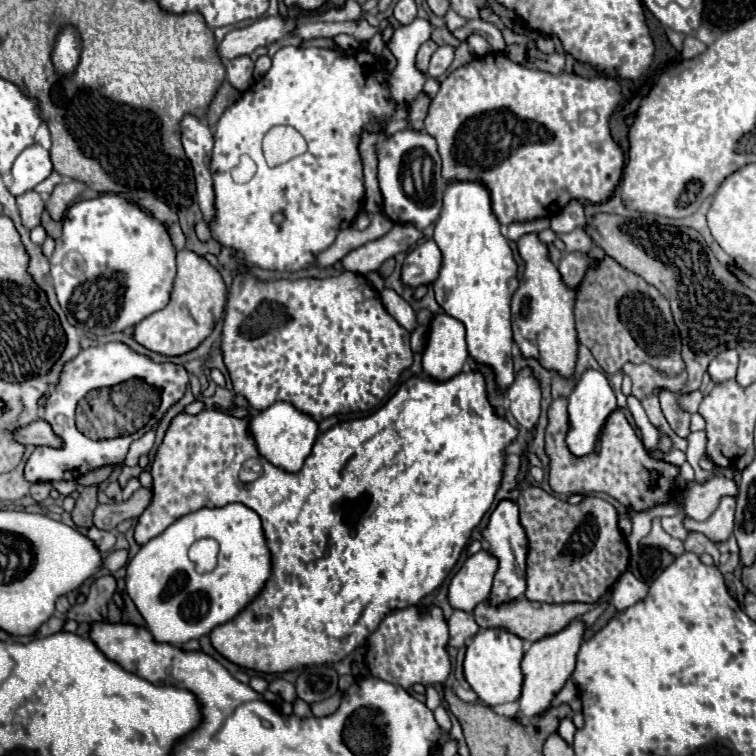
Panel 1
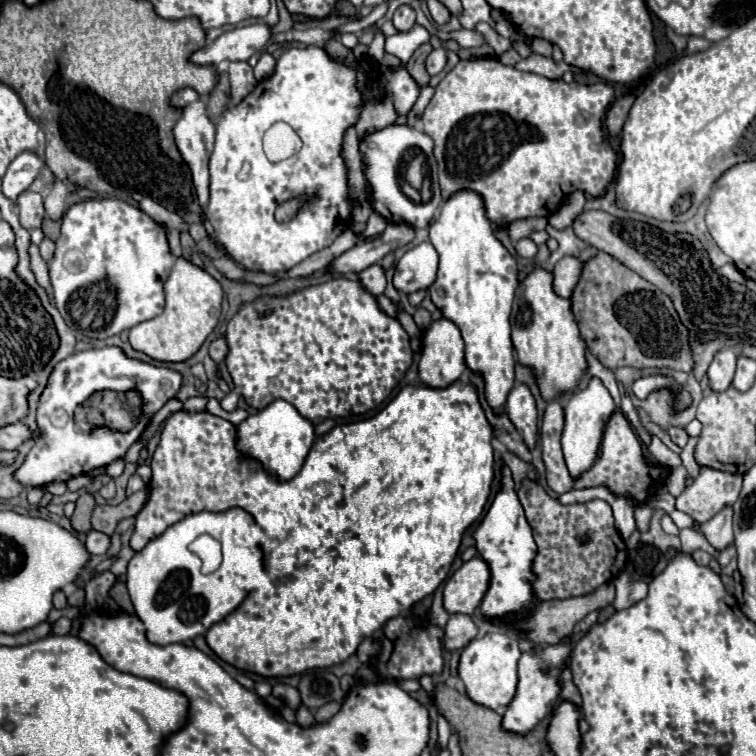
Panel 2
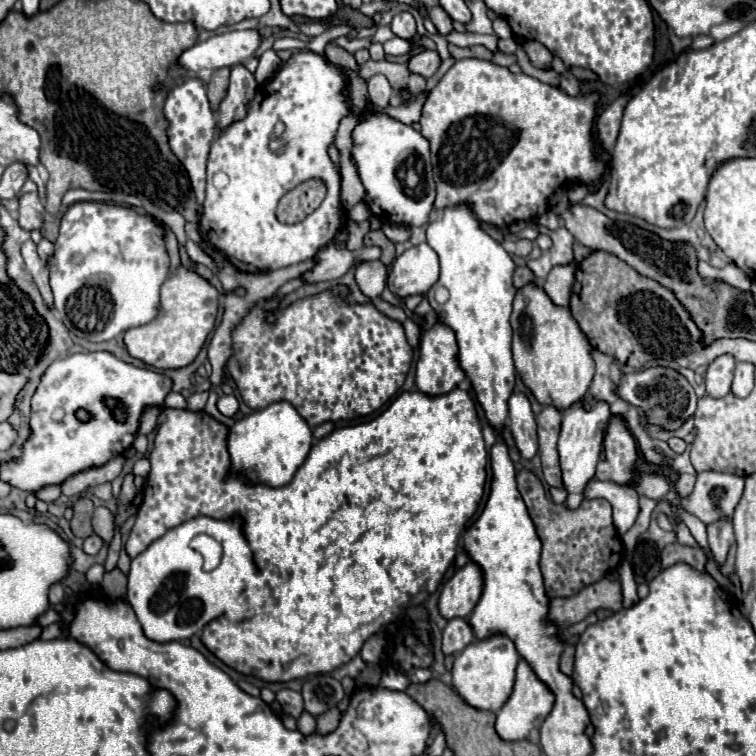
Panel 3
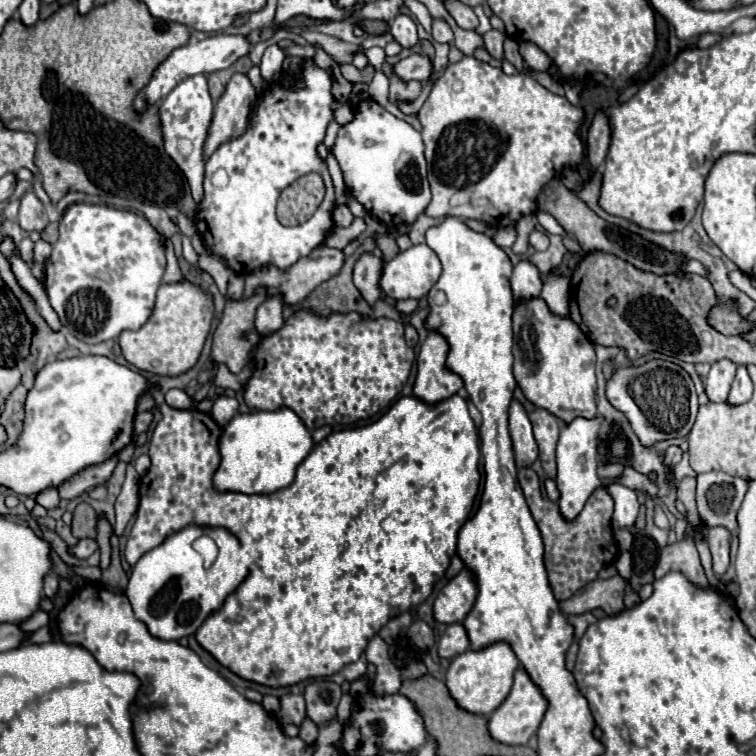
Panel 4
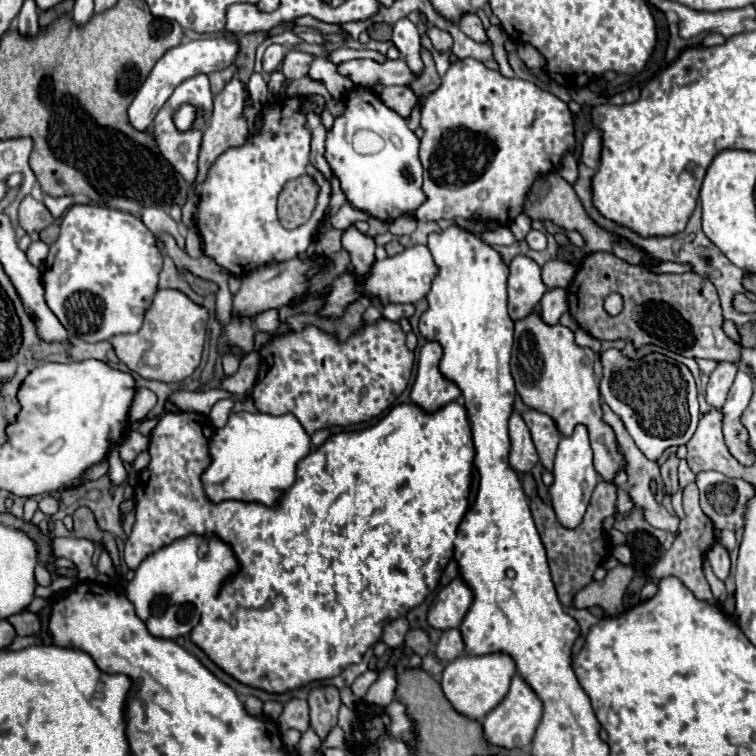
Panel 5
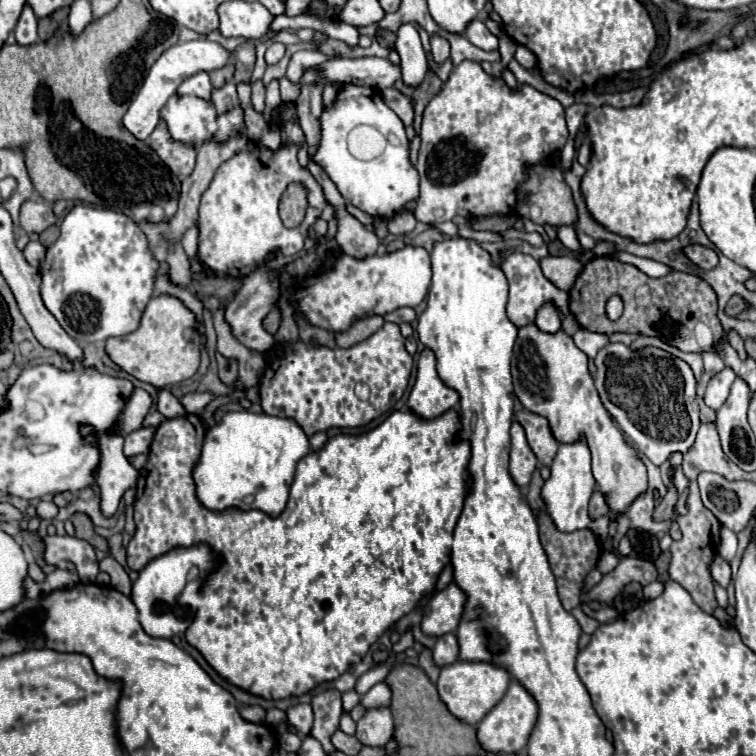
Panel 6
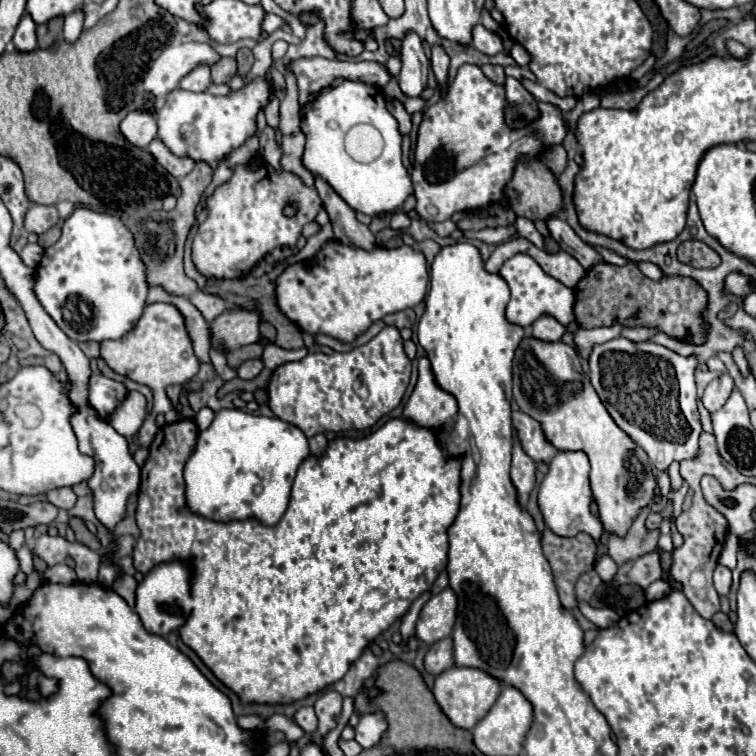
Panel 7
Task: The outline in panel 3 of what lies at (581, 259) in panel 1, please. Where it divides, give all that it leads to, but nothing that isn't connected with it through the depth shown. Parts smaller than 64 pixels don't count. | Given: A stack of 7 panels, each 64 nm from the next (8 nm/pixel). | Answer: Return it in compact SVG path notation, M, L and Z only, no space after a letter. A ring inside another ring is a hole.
M566 264L566 266L556 266L550 270L548 278L544 280L544 292L548 294L548 298L554 304L560 306L568 306L568 298L570 298L570 288L574 282L574 266Z

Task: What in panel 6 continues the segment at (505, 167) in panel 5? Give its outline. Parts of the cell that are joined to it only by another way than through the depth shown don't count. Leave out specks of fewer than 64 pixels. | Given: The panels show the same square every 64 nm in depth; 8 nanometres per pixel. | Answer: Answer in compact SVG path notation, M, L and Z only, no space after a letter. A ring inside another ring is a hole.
M464 60L424 110L416 162L420 174L416 220L440 224L454 216L512 214L516 188L526 180L524 166L550 162L566 140L564 108L558 100L524 84L512 92L502 78L492 78L478 62Z

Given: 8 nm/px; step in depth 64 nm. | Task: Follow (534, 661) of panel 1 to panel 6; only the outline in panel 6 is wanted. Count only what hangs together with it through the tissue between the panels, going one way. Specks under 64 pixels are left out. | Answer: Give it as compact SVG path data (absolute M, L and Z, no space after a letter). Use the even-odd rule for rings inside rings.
M510 680L510 686L508 686L504 698L478 722L478 726L476 726L478 742L488 752L516 754L526 746L528 736L536 724L536 716L538 716L538 706L534 702L534 698L516 680Z

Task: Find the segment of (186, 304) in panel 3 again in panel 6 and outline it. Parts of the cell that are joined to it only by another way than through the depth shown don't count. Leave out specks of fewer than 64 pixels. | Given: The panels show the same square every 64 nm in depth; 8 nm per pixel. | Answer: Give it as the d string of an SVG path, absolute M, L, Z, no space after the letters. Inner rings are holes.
M172 296L152 298L142 314L138 330L106 340L110 360L130 376L148 384L178 384L196 374L200 364L200 336L194 314Z

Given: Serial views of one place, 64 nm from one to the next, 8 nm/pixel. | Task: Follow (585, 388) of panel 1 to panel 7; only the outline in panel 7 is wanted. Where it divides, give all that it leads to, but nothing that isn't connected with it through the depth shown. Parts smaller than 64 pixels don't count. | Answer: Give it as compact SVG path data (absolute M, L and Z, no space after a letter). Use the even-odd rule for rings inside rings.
M556 452L548 464L548 474L544 476L538 492L538 508L542 512L544 524L556 532L556 536L576 536L580 532L590 534L592 538L602 536L600 520L590 512L592 492L588 482L590 464L584 452Z

